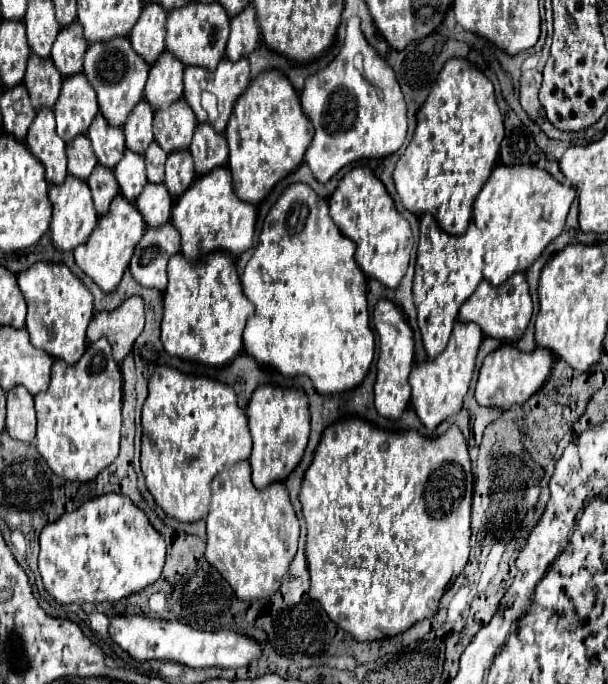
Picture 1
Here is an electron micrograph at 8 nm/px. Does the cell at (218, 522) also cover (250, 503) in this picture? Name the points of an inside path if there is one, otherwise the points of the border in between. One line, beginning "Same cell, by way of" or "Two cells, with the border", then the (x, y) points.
Same cell, by way of (233, 520)

